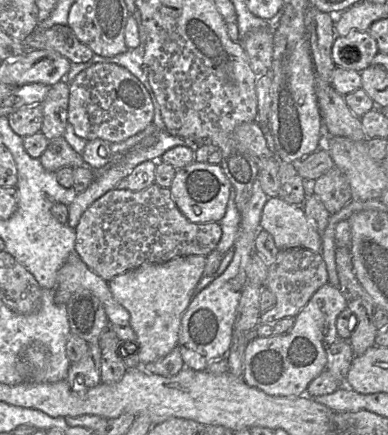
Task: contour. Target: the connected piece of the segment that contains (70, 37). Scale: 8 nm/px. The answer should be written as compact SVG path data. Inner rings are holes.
M54 25L49 29L36 29L23 43L34 50L53 50L66 57L71 63L89 61L94 52L75 36L68 25Z

